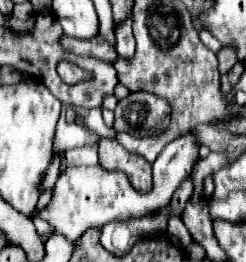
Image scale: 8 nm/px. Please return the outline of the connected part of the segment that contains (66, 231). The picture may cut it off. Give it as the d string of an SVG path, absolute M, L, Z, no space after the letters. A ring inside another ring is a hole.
M191 134L169 142L153 162L153 188L146 194L137 192L122 172L107 172L101 166L67 168L63 176L59 176L53 190L51 206L41 212L41 218L47 220L53 230L63 234L67 240L77 240L85 230L101 226L109 220L119 220L121 216L141 216L141 212L151 212L169 204L173 192L191 174L197 156L199 146L195 144Z

